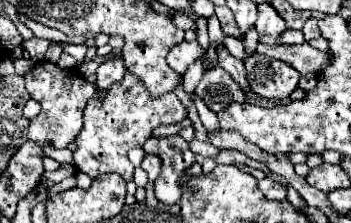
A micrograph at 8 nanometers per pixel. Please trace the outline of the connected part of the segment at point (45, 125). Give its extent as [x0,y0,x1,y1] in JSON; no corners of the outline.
[24,62,96,148]

